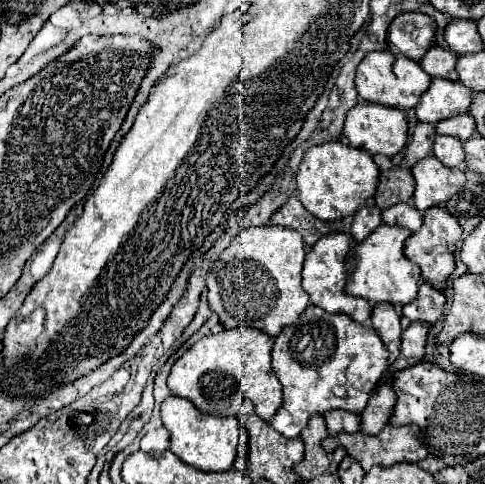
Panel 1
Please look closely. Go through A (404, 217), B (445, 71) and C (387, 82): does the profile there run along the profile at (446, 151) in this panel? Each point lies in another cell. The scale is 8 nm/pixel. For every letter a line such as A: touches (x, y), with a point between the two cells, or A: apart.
A: apart
B: apart
C: apart

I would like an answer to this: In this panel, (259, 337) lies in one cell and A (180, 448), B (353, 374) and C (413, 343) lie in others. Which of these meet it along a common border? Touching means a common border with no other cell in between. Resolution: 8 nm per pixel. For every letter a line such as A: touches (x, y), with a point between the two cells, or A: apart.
A: touches (199, 409)
B: touches (277, 378)
C: apart

